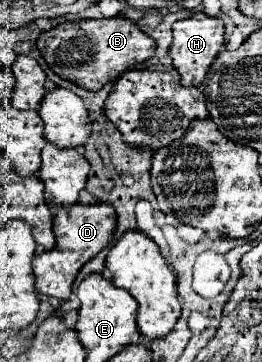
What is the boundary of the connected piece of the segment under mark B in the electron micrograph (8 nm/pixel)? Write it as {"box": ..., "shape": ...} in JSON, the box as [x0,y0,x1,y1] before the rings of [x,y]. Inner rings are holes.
{"box":[37,17,155,91],"shape":[[[123,17],[87,19],[71,23],[67,21],[51,31],[41,33],[37,39],[37,47],[53,73],[89,91],[99,91],[105,83],[115,81],[133,65],[143,63],[155,53],[155,41],[145,35],[137,27],[137,23],[131,23]]]}

